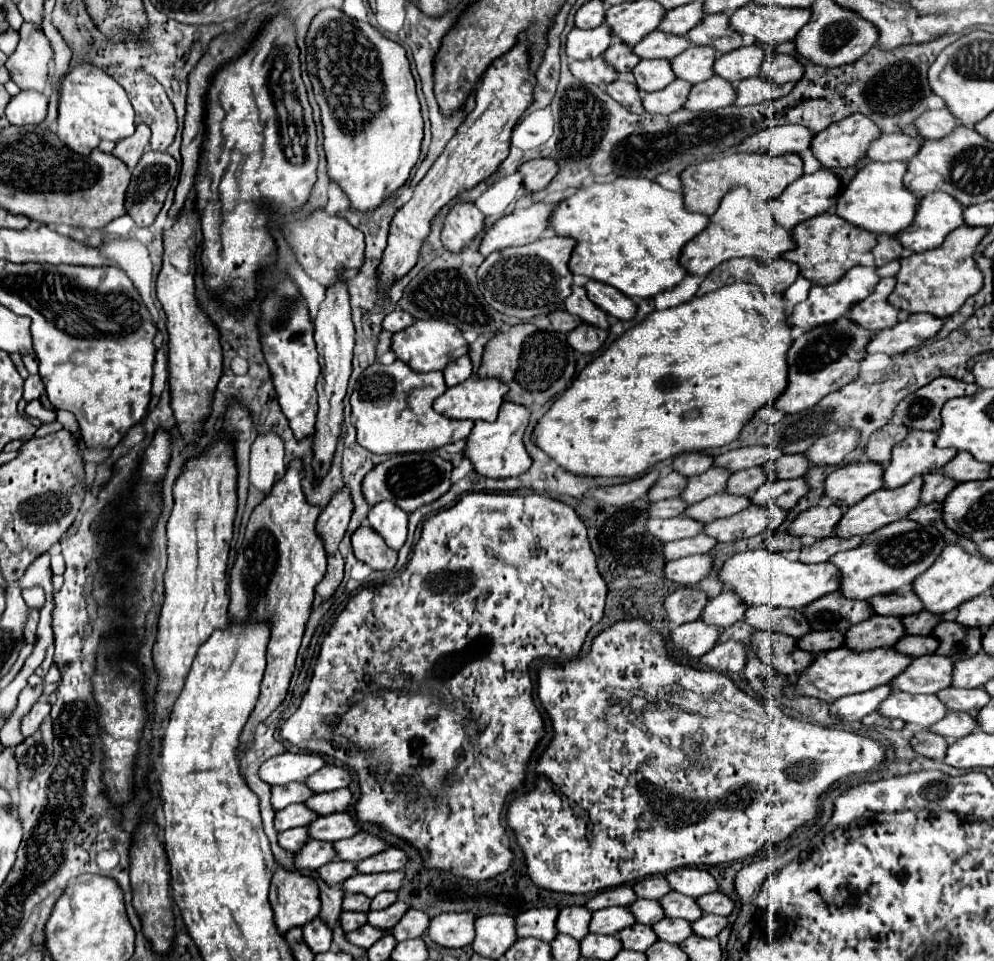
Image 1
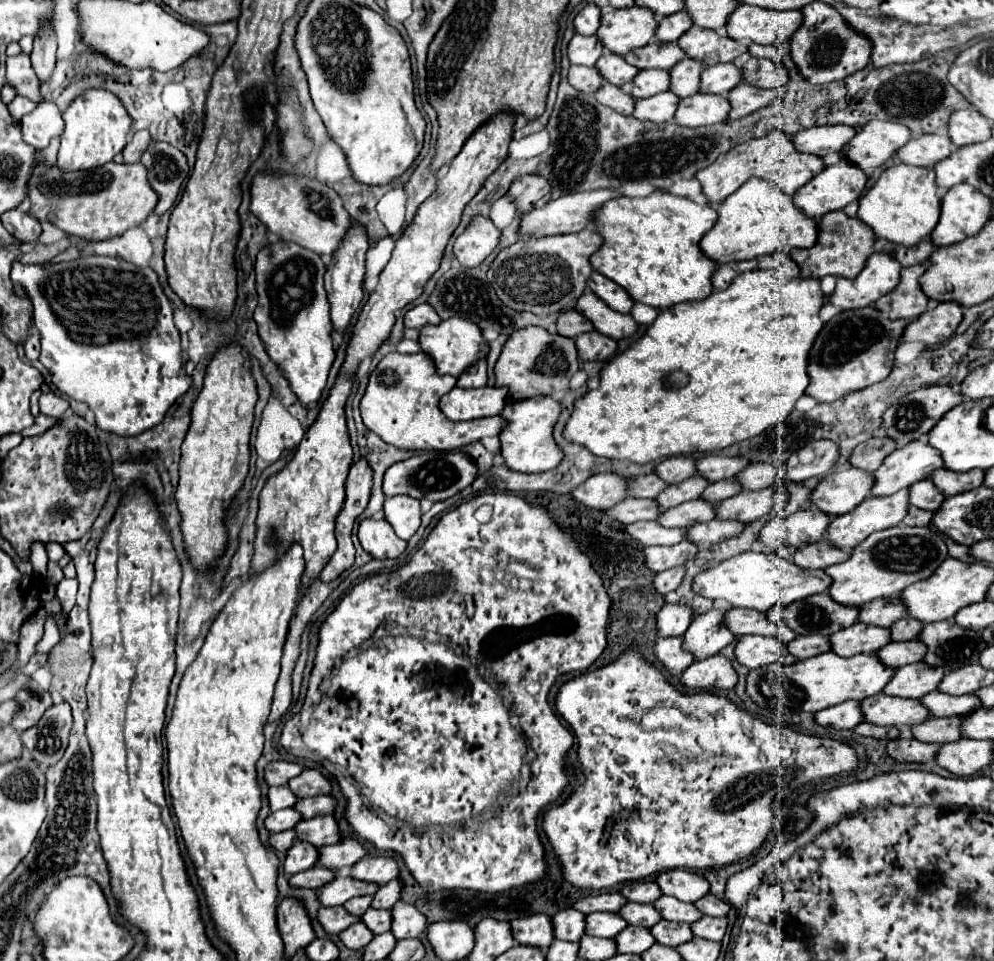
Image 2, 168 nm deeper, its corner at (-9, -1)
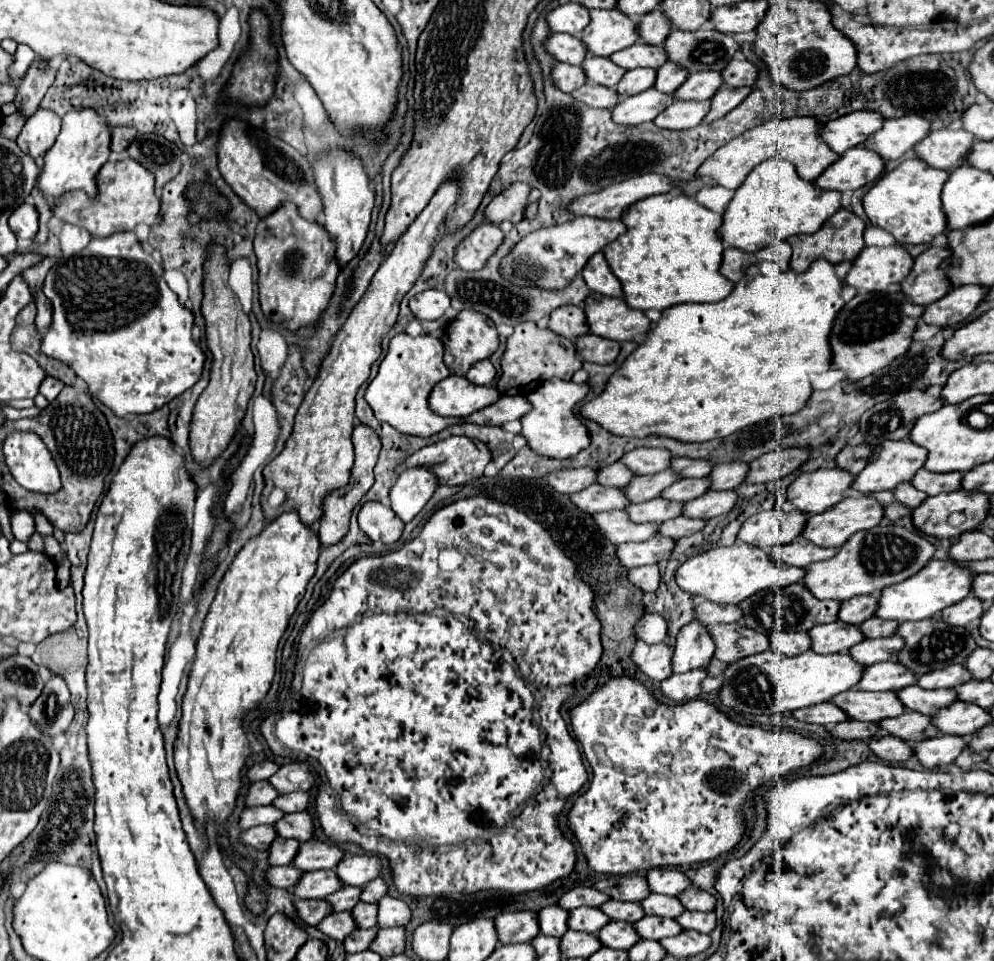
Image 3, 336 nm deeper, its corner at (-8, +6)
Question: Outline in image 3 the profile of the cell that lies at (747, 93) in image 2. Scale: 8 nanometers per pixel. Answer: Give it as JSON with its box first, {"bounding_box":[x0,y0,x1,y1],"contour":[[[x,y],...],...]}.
{"bounding_box":[703,87,751,123],"contour":[[[721,87],[713,97],[711,97],[711,107],[707,111],[707,115],[703,117],[703,123],[713,123],[717,119],[721,119],[723,115],[727,115],[733,107],[737,107],[737,103],[741,103],[747,95],[749,95],[751,87]]]}

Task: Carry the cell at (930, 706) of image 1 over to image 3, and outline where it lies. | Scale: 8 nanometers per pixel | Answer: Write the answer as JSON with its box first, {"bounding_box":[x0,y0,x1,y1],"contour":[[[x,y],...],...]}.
{"bounding_box":[831,691,905,721],"contour":[[[845,691],[831,699],[833,705],[843,709],[851,719],[857,721],[881,721],[887,717],[897,717],[905,713],[905,707],[897,703],[897,695],[893,691],[885,693],[863,693],[863,691]]]}

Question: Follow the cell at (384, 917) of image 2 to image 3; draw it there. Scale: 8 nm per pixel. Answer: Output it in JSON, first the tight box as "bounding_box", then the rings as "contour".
{"bounding_box":[351,903,377,929],"contour":[[[357,903],[351,909],[351,915],[361,929],[371,929],[377,925],[377,905],[367,905],[367,903]]]}

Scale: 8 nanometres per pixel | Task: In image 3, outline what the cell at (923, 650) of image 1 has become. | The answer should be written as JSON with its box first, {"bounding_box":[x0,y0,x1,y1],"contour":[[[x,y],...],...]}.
{"bounding_box":[847,635,901,667],"contour":[[[897,635],[893,637],[881,637],[881,639],[865,639],[863,643],[853,645],[847,655],[855,661],[861,663],[863,667],[879,663],[879,661],[895,661],[893,655],[901,649],[901,639]]]}

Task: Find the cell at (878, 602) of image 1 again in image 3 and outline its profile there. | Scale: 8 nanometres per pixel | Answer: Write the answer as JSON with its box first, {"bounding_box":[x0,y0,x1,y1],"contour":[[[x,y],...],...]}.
{"bounding_box":[837,595,877,625],"contour":[[[867,595],[867,597],[853,597],[841,603],[841,609],[837,613],[837,619],[849,625],[863,623],[865,619],[873,617],[873,611],[877,607],[877,597]]]}

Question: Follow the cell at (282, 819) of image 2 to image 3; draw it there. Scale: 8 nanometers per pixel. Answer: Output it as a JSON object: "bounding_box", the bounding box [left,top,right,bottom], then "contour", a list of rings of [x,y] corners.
{"bounding_box":[239,805,283,829],"contour":[[[273,805],[249,807],[249,809],[243,809],[243,813],[239,817],[239,827],[249,829],[249,827],[257,827],[257,825],[273,825],[277,819],[281,819],[281,815],[283,815],[283,811],[277,811]]]}

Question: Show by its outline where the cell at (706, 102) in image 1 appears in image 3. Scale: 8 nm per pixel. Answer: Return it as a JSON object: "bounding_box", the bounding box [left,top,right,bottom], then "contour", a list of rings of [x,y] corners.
{"bounding_box":[653,101,709,129],"contour":[[[673,101],[653,123],[661,129],[689,129],[697,127],[709,109],[709,101]]]}

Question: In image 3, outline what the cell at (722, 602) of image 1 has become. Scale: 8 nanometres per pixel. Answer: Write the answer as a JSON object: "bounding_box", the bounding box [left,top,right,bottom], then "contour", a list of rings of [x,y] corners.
{"bounding_box":[671,623,713,673],"contour":[[[699,623],[685,625],[675,643],[671,667],[673,673],[687,673],[693,669],[705,669],[713,657],[713,643],[709,643],[709,635],[705,635],[705,627]]]}

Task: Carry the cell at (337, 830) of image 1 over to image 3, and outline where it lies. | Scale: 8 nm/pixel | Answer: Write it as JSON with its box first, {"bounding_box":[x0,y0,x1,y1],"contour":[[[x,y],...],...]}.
{"bounding_box":[275,811,313,841],"contour":[[[307,811],[301,813],[289,813],[283,819],[279,819],[275,825],[275,831],[283,839],[297,839],[307,841],[313,835],[313,821]]]}

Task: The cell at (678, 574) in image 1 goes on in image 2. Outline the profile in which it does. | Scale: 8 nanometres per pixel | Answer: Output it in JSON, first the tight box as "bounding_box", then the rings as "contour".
{"bounding_box":[654,566,686,594],"contour":[[[676,566],[676,568],[670,568],[666,572],[658,572],[656,578],[654,578],[654,586],[660,594],[668,594],[682,584],[684,574],[686,574],[684,566]]]}

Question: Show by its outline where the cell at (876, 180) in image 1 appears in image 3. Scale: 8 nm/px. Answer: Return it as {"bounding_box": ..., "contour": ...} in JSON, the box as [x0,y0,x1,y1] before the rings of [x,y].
{"bounding_box":[863,159,949,245],"contour":[[[907,159],[897,169],[885,173],[863,199],[869,221],[889,231],[899,245],[931,243],[937,235],[945,233],[947,217],[941,205],[941,189],[949,173],[927,165],[921,159]]]}

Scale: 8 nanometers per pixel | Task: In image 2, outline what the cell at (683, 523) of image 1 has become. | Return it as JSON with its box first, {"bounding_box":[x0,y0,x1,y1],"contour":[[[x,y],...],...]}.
{"bounding_box":[626,522,686,546],"contour":[[[634,522],[626,526],[626,532],[644,546],[676,544],[686,540],[686,528],[666,528],[658,522]]]}

